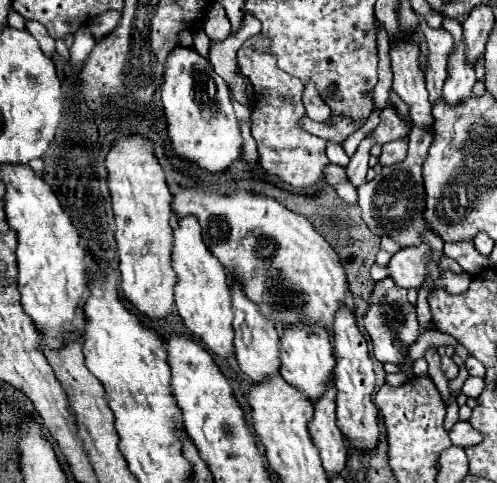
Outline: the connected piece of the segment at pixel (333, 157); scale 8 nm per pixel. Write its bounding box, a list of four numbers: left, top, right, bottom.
[326,141,350,167]

